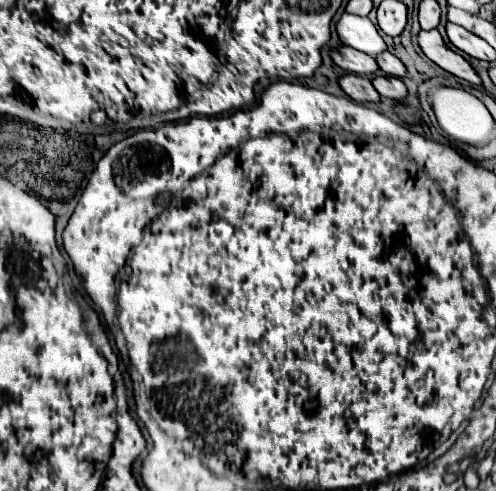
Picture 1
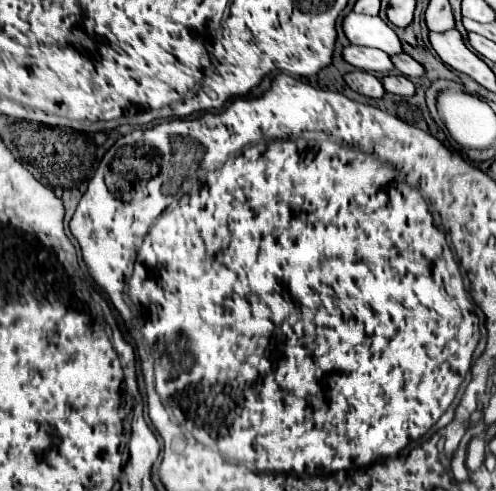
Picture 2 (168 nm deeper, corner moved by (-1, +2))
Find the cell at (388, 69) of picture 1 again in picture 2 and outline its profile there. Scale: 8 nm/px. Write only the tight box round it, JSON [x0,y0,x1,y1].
[393,54,425,78]

